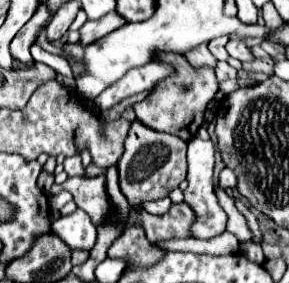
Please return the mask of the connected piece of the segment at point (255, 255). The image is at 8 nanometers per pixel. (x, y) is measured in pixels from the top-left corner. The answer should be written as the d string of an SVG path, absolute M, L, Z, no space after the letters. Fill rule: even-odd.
M242 244L242 246L240 246L240 252L248 254L248 258L250 258L252 262L256 262L256 264L260 264L260 262L266 260L264 254L262 254L262 248L260 248L258 244Z

